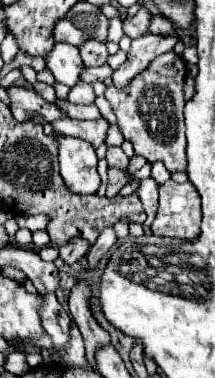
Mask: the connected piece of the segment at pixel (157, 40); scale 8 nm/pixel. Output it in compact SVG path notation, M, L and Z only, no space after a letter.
M145 32L143 36L135 38L131 42L131 50L127 52L127 60L113 72L113 84L117 88L127 86L133 80L133 76L137 76L139 72L143 72L143 68L147 68L147 64L153 60L153 56L173 50L177 40L179 40L179 36L175 36L175 34L159 36L153 32Z

